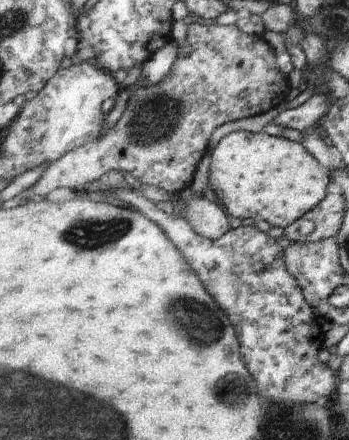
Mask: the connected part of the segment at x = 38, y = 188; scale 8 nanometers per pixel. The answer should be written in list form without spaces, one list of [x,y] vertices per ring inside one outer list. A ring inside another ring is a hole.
[[[196,21],[188,25],[184,43],[179,45],[178,57],[161,84],[141,86],[127,101],[124,112],[112,129],[95,142],[85,144],[52,162],[41,178],[31,186],[24,202],[44,199],[57,188],[82,191],[85,184],[107,176],[110,170],[128,172],[144,185],[162,188],[170,194],[180,194],[194,181],[197,165],[208,155],[209,138],[217,126],[267,112],[279,106],[290,90],[288,76],[277,66],[276,53],[262,34],[242,32],[238,24],[220,25],[216,22]]]

